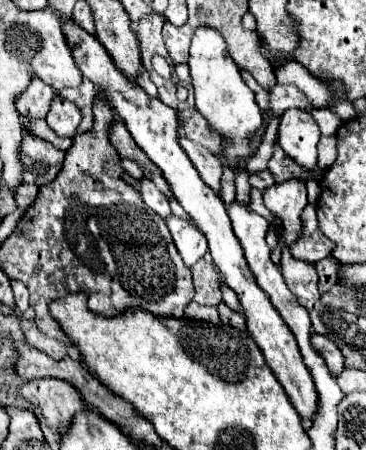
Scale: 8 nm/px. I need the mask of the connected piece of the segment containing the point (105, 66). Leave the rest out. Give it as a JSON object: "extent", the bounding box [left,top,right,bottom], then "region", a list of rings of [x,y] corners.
{"extent":[60,18,316,428],"region":[[[70,18],[60,20],[60,22],[62,22],[62,34],[66,36],[66,44],[70,46],[72,58],[74,58],[76,66],[80,68],[80,72],[88,80],[92,80],[96,88],[100,88],[106,94],[106,98],[110,100],[110,104],[114,106],[116,114],[126,124],[126,128],[132,134],[132,138],[136,140],[136,144],[162,170],[164,178],[168,180],[168,184],[172,188],[174,198],[180,202],[180,206],[190,214],[194,224],[206,236],[208,252],[210,252],[216,268],[224,276],[224,282],[238,294],[242,312],[246,316],[246,330],[250,332],[252,340],[262,350],[262,354],[266,358],[266,364],[272,368],[274,376],[278,378],[278,382],[286,390],[292,406],[302,416],[304,428],[308,428],[310,426],[310,418],[314,416],[314,406],[316,406],[314,382],[310,382],[310,372],[306,370],[306,366],[302,366],[302,356],[300,356],[298,344],[294,342],[294,334],[290,334],[290,328],[286,326],[286,322],[282,322],[282,316],[274,310],[274,306],[272,306],[270,298],[266,296],[266,292],[262,292],[262,288],[258,288],[258,284],[254,280],[254,274],[246,266],[246,258],[242,254],[242,246],[240,246],[238,238],[232,232],[232,224],[230,224],[230,218],[226,214],[226,206],[224,206],[222,198],[218,194],[214,194],[214,190],[210,190],[202,182],[198,170],[192,166],[190,158],[186,156],[186,152],[178,144],[178,126],[180,126],[178,110],[166,106],[158,98],[150,100],[148,94],[138,84],[126,82],[126,78],[122,78],[118,74],[118,68],[114,66],[112,58],[108,58],[104,46],[98,42],[96,36],[88,34],[86,30],[82,30]]]}

